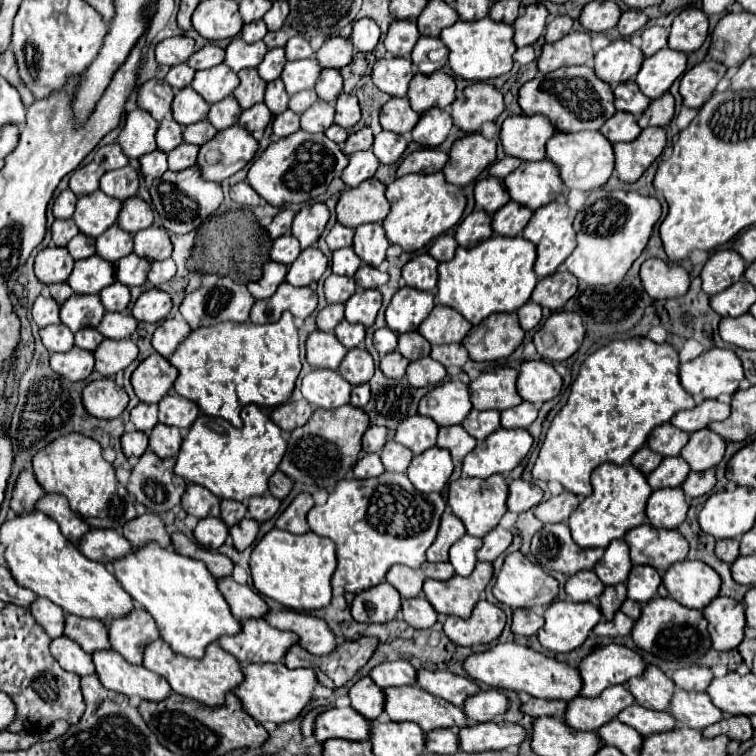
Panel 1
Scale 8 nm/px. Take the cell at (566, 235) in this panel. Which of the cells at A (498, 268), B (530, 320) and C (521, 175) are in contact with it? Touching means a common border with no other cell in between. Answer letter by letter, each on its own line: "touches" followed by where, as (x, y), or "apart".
A: touches (535, 254)
B: apart
C: touches (547, 203)

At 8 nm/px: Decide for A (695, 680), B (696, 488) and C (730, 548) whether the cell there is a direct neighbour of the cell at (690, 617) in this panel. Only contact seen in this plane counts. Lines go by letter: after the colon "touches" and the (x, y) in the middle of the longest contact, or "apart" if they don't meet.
A: touches (690, 665)
B: apart
C: apart

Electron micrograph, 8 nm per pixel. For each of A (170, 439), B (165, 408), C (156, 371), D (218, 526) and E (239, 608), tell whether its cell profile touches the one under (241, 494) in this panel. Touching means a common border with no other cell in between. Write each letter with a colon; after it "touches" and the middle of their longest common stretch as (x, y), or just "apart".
A: touches (180, 446)
B: touches (193, 421)
C: apart
D: apart
E: apart

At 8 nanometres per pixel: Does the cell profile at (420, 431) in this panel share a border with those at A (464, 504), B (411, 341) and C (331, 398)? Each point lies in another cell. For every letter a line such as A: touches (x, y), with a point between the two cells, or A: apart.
A: apart
B: apart
C: apart

